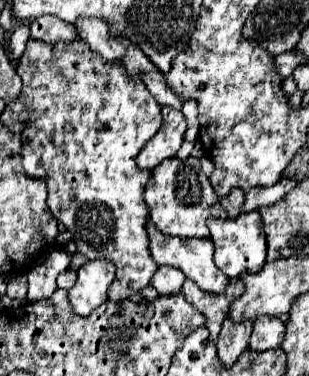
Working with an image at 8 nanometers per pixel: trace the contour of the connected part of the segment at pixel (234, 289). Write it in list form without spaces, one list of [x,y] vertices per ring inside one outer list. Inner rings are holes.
[[[233,278],[229,280],[225,292],[221,294],[211,294],[211,292],[203,292],[197,288],[197,284],[193,284],[191,280],[185,280],[183,284],[183,296],[189,304],[193,304],[205,318],[205,326],[211,332],[211,340],[215,342],[219,332],[221,332],[221,324],[225,320],[225,316],[229,314],[229,308],[233,304],[235,298],[239,298],[243,292],[243,282],[241,278]]]

